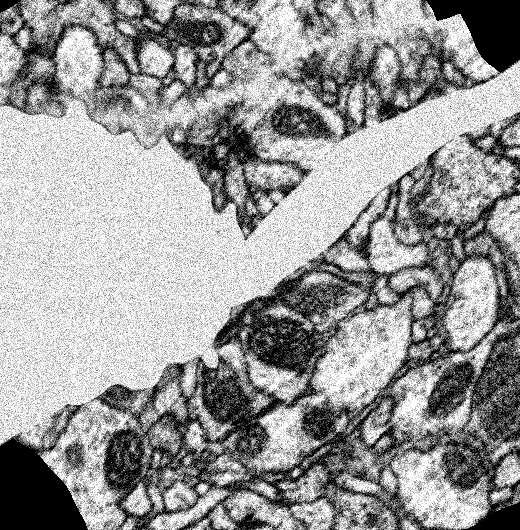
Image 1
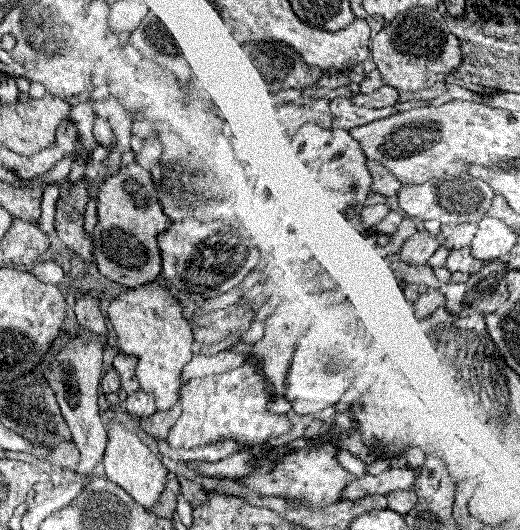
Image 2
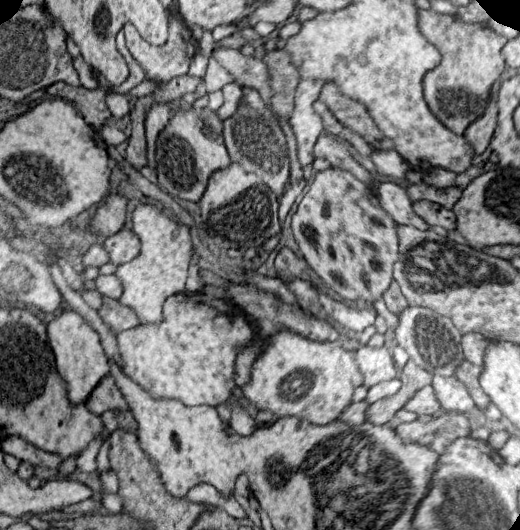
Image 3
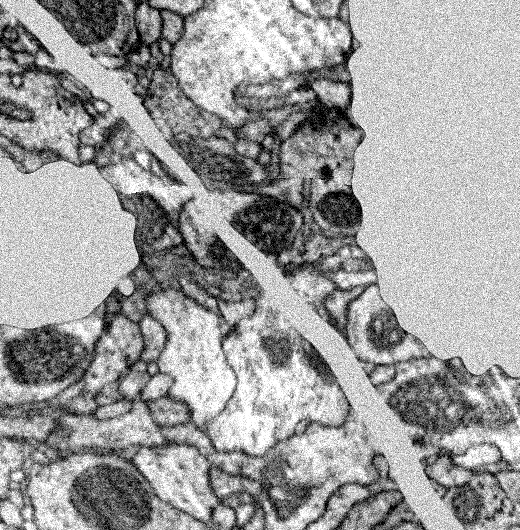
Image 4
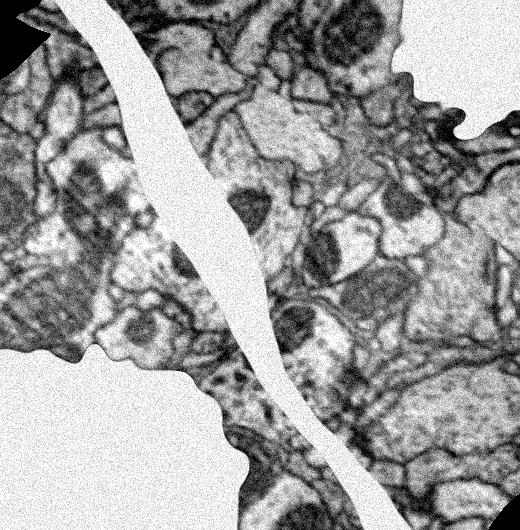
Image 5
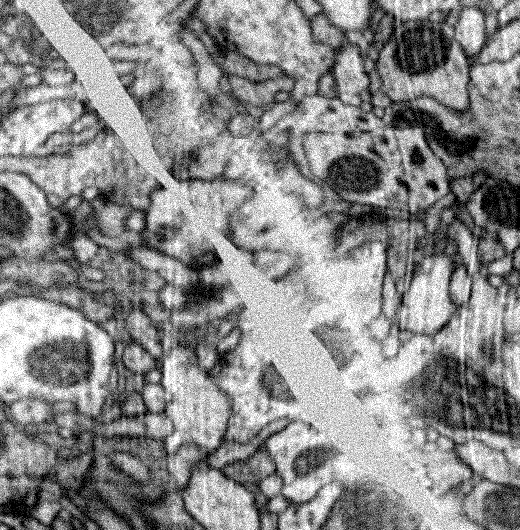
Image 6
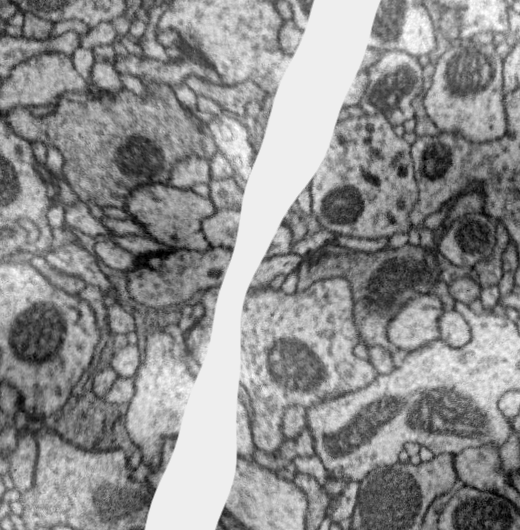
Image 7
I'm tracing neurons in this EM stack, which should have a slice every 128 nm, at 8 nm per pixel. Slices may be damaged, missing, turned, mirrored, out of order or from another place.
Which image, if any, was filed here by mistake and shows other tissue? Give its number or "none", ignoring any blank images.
none

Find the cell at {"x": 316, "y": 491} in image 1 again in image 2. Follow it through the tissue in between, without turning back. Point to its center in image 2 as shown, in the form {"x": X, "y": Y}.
{"x": 70, "y": 210}

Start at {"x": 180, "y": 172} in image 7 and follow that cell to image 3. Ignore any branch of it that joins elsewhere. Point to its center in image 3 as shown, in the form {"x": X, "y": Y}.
{"x": 326, "y": 146}

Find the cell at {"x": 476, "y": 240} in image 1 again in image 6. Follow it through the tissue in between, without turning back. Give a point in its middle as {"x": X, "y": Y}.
{"x": 257, "y": 468}

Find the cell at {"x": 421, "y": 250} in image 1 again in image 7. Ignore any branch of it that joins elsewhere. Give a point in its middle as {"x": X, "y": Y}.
{"x": 275, "y": 346}

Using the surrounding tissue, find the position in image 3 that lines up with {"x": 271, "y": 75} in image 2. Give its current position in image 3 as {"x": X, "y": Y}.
{"x": 349, "y": 118}

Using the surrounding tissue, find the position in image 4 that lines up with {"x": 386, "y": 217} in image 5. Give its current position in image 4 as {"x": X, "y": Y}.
{"x": 173, "y": 217}

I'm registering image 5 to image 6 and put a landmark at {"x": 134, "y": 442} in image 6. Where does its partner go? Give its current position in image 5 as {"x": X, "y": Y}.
{"x": 243, "y": 30}

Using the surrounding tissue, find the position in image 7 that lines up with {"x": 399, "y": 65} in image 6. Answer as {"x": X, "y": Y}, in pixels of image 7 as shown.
{"x": 444, "y": 83}

